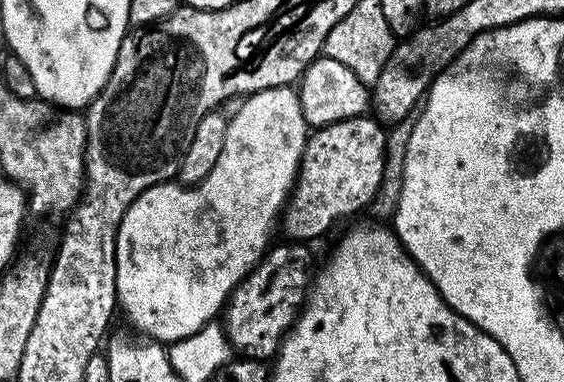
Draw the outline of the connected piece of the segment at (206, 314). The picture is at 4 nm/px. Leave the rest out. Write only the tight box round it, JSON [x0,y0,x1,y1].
[116,87,310,346]

